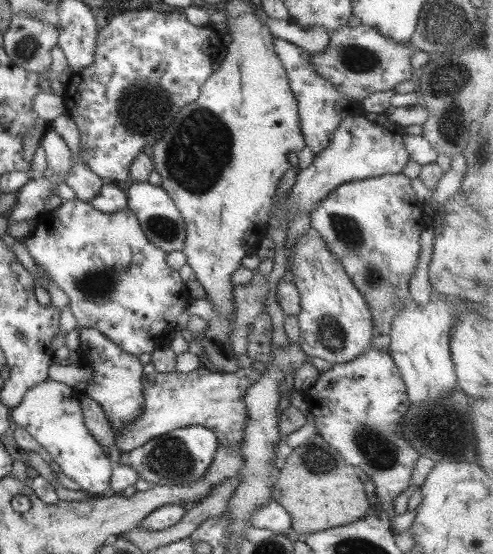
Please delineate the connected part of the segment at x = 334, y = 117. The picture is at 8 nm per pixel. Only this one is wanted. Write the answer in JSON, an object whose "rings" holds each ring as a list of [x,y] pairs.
{"rings":[[[273,38],[272,46],[274,46],[276,58],[280,60],[285,70],[287,83],[297,102],[298,123],[300,123],[300,133],[302,133],[304,144],[316,155],[328,146],[330,135],[338,127],[340,121],[349,115],[363,113],[364,110],[360,103],[338,92],[329,80],[321,77],[316,69],[310,66],[308,52],[278,38]]]}

